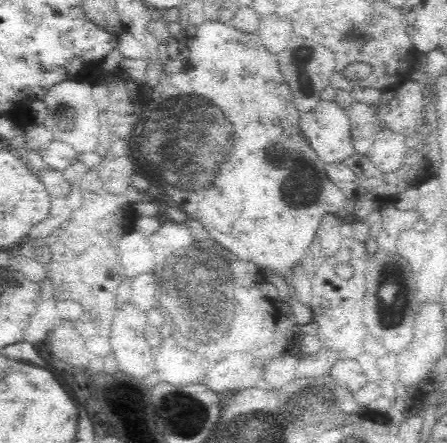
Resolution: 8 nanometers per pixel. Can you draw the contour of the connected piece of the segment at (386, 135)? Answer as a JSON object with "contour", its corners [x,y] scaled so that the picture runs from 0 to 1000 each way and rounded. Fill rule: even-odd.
{"contour":[[[855,287],[841,305],[823,357],[850,391],[877,391],[899,372],[906,350],[906,305]]]}

